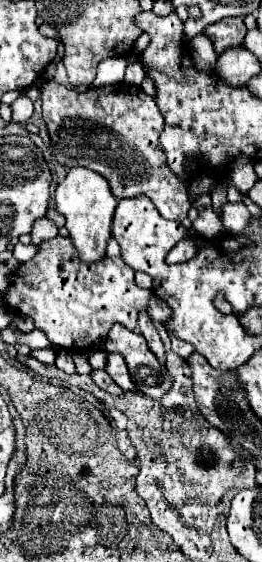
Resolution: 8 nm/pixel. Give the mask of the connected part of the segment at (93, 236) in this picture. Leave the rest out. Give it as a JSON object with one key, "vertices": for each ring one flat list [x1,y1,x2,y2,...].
{"vertices":[[86,168,68,170,68,176,56,188,54,200,56,200,56,210,66,218,66,230,70,234,70,240,76,248,80,262,82,264,98,262,106,254,106,246,112,236,112,216,118,204,118,200,112,196,108,188,106,178]]}

